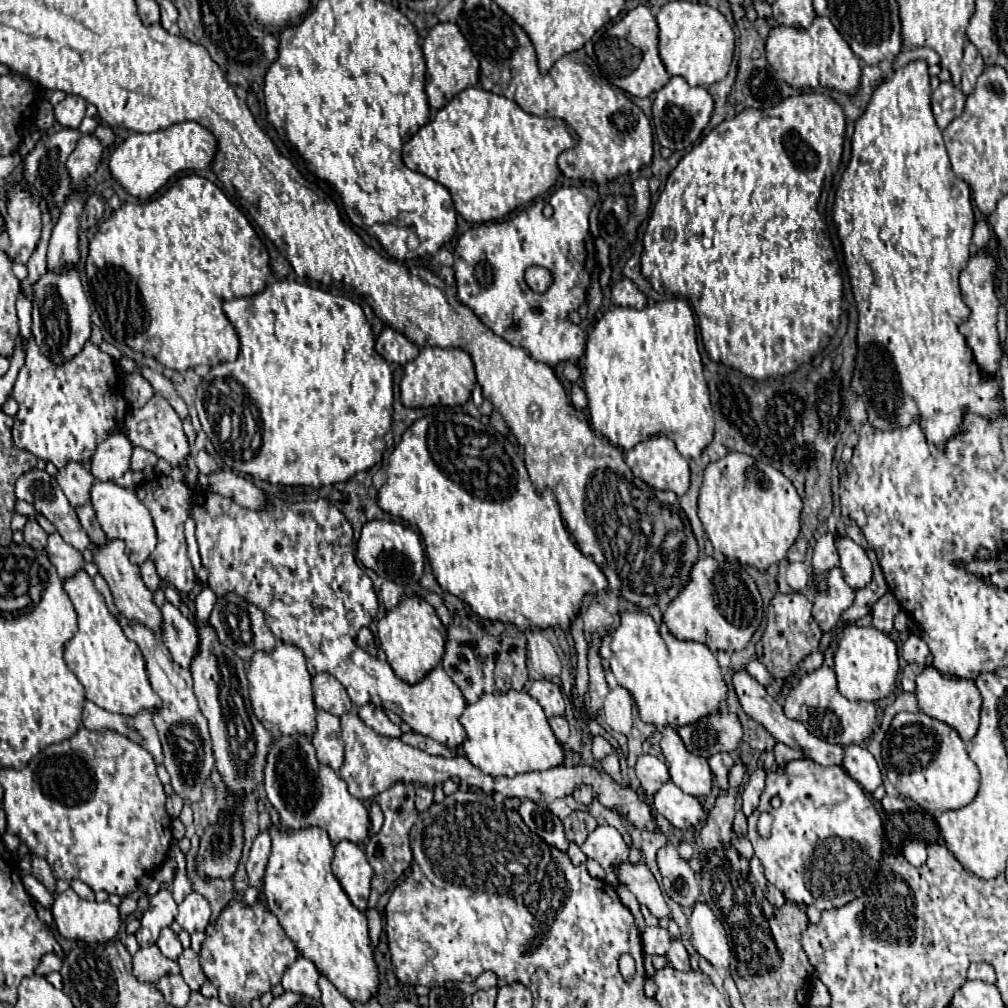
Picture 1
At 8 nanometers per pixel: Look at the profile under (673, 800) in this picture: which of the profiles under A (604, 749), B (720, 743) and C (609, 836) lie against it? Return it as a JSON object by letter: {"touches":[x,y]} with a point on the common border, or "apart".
{"A":"apart","B":"apart","C":"apart"}

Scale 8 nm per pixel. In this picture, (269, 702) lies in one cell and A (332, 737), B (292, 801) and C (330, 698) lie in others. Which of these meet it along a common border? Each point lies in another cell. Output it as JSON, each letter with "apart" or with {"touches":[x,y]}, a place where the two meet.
{"A":{"touches":[315,723]},"B":{"touches":[293,733]},"C":{"touches":[312,694]}}

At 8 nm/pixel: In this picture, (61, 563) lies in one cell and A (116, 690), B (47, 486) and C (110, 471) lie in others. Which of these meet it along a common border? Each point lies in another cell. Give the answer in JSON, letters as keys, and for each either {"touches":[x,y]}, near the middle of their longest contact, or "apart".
{"A":{"touches":[77,572]},"B":{"touches":[73,546]},"C":"apart"}

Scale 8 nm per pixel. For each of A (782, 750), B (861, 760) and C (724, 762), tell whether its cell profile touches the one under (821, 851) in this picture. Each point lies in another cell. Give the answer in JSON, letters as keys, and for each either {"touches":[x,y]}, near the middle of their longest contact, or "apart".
{"A":{"touches":[790,760]},"B":{"touches":[853,778]},"C":"apart"}

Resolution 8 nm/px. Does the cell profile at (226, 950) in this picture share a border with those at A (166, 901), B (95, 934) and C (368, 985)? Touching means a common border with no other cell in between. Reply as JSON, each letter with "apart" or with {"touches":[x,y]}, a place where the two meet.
{"A":"apart","B":"apart","C":{"touches":[282,928]}}

